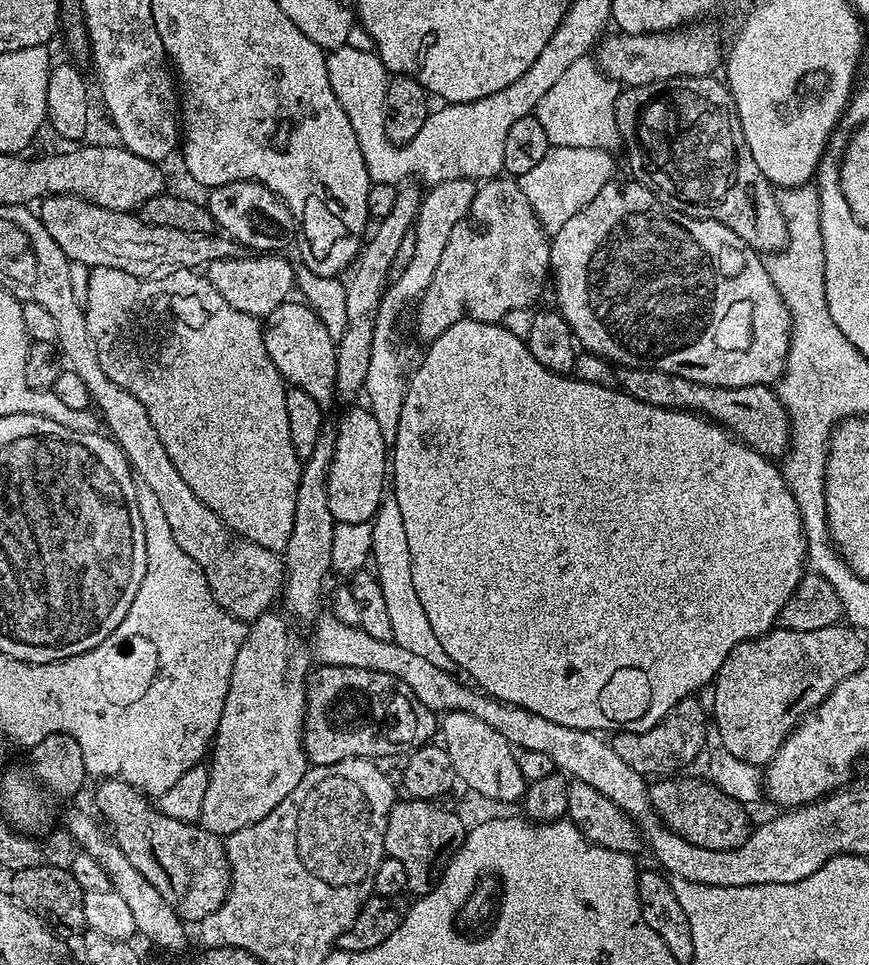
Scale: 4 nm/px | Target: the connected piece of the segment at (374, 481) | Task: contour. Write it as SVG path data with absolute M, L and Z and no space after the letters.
M367 407L352 408L334 429L334 454L328 467L328 501L336 524L369 522L379 509L390 472L390 444L382 438L382 430Z

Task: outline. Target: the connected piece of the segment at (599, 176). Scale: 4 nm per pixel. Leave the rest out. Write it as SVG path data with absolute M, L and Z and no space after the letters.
M549 147L545 158L529 173L518 178L518 183L536 217L549 235L556 235L562 228L594 200L603 186L613 179L613 156L609 151L586 147Z

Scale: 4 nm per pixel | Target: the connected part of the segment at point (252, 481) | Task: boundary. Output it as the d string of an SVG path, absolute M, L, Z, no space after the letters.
M94 268L88 275L88 297L83 297L84 317L90 330L90 338L94 342L94 350L98 354L98 362L102 362L102 370L106 370L106 378L110 382L118 382L122 390L134 394L142 406L146 406L146 414L150 414L150 423L158 430L158 438L162 438L162 446L166 446L166 454L170 454L170 462L174 462L178 474L182 474L182 482L194 490L194 494L226 527L253 540L258 546L266 546L266 550L283 553L286 542L290 538L290 530L294 528L294 502L298 498L298 482L302 461L294 450L294 442L290 442L290 414L286 414L286 394L288 388L283 375L277 370L274 362L270 362L268 347L264 341L264 329L261 321L250 314L242 314L242 310L234 310L218 290L208 280L207 275L190 268L177 268L150 277L126 274L113 268Z

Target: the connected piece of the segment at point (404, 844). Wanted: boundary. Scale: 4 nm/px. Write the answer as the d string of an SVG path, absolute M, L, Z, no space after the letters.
M400 798L392 805L386 818L384 851L402 862L406 869L408 892L416 898L432 895L437 877L460 849L466 835L466 824L450 809L439 808L440 806L430 800Z

